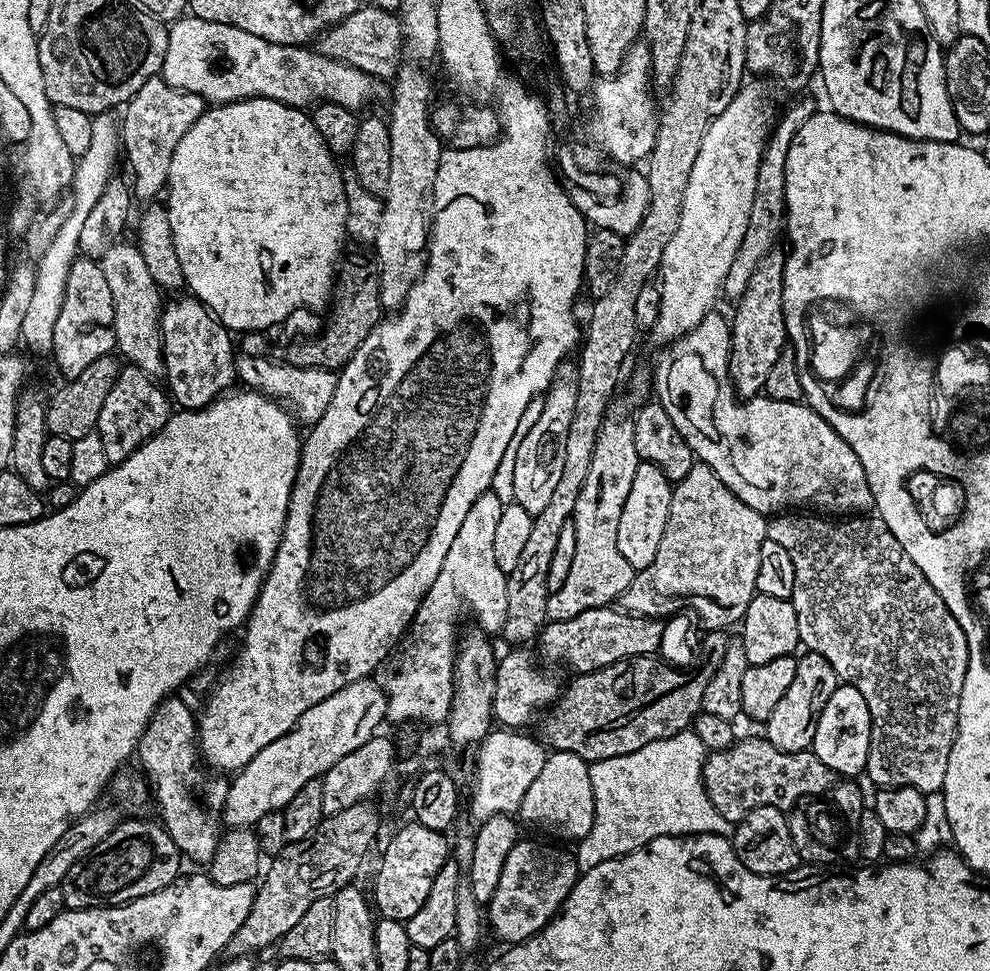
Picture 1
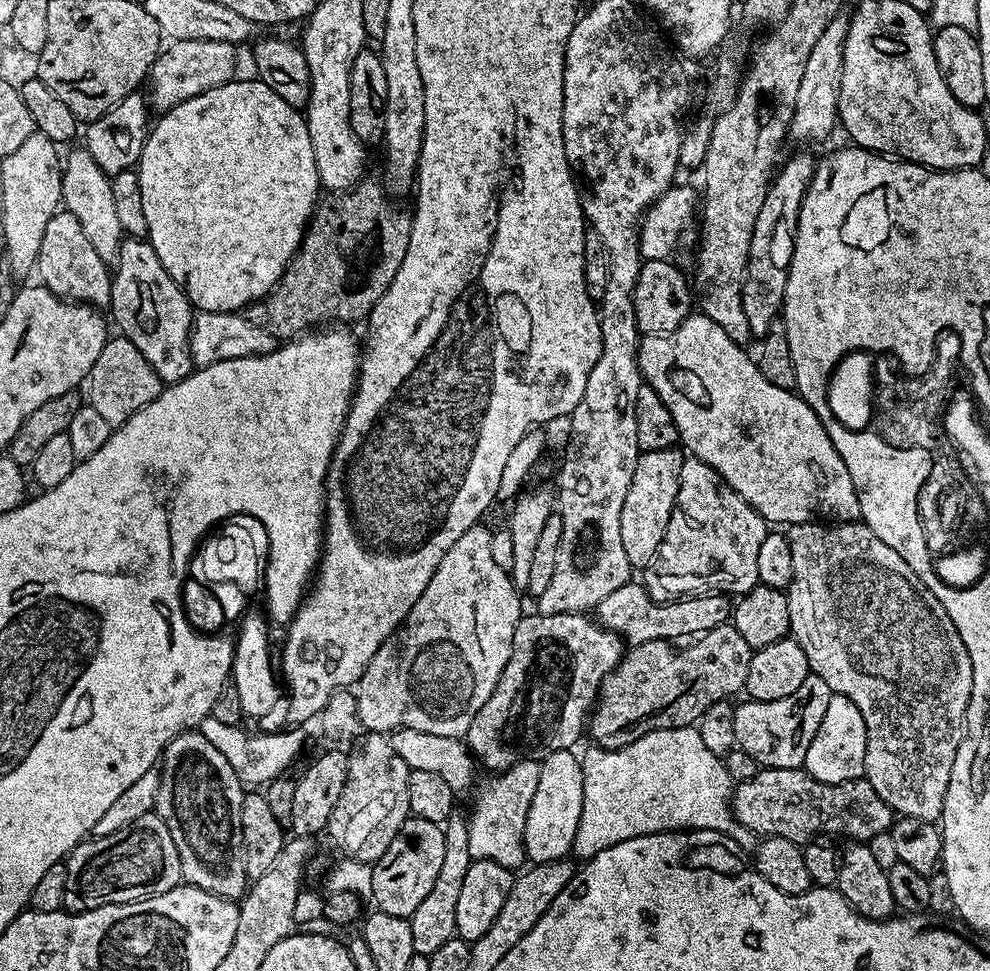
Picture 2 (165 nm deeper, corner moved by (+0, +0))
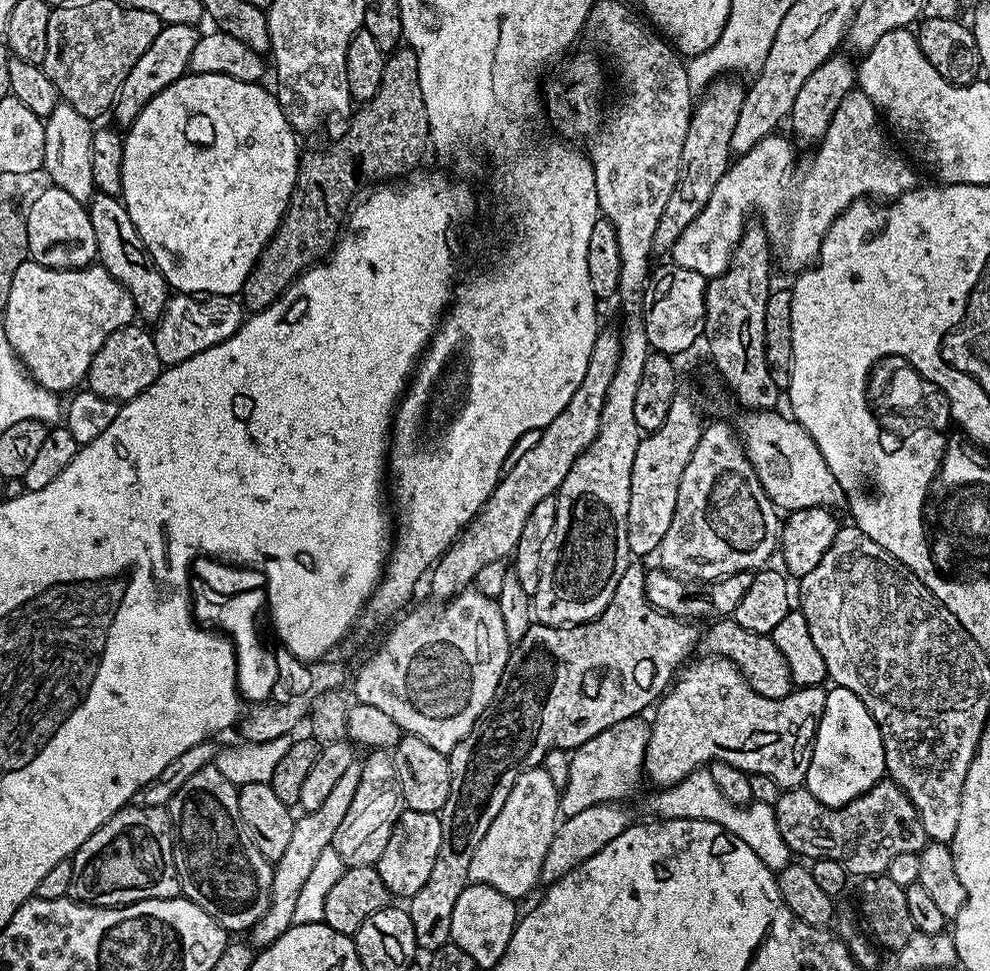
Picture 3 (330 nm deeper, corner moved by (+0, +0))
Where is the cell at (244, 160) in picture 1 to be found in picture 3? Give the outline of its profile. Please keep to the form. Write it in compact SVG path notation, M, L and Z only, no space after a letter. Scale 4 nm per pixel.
M193 72L180 76L174 82L170 82L170 86L166 86L166 90L162 90L158 94L154 94L154 98L150 98L150 102L146 102L146 106L142 110L142 114L138 114L138 118L134 118L134 122L127 125L126 131L123 133L124 149L122 150L122 190L120 196L124 201L126 210L130 214L130 222L134 222L134 230L138 230L138 234L142 238L142 242L146 246L146 250L152 256L153 262L158 266L158 270L164 275L168 282L169 289L175 290L180 294L199 294L200 296L236 296L240 291L240 287L246 282L246 278L250 274L250 270L256 265L256 260L262 254L262 250L270 242L272 235L278 230L278 226L282 222L282 218L288 209L288 203L292 197L292 191L296 185L296 175L298 174L298 166L300 165L300 157L302 148L296 145L298 141L298 133L292 129L290 122L286 122L286 114L282 114L282 106L276 100L275 95L271 91L264 89L263 83L242 82L238 78L230 78L226 74L214 74L213 72Z

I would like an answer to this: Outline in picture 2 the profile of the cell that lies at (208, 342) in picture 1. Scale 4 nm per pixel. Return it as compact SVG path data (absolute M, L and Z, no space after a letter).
M125 238L120 241L120 253L116 255L116 259L114 261L114 271L112 272L112 302L110 305L110 313L112 312L111 319L114 321L116 319L116 324L118 327L118 332L119 335L126 337L130 342L134 342L134 346L138 346L138 351L141 352L142 358L146 358L146 362L150 362L150 366L154 366L154 374L158 374L158 378L160 379L161 382L163 382L165 385L170 385L173 384L174 382L178 382L182 378L186 378L190 373L194 370L194 365L192 362L192 355L190 354L190 334L192 333L192 318L194 315L194 309L192 307L192 303L188 301L188 295L182 289L180 289L179 286L174 282L174 278L170 278L170 274L166 274L166 270L162 266L162 262L158 258L158 254L154 254L154 250L152 249L152 245L148 243L147 239L144 238Z

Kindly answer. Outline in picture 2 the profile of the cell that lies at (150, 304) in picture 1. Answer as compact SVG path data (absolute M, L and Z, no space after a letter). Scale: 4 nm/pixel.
M76 146L69 156L62 160L62 204L74 218L82 225L86 238L90 238L90 246L105 262L115 261L120 253L120 241L125 239L126 233L122 230L122 222L118 222L118 214L114 207L114 192L110 177L100 169L98 162L90 158L87 148Z

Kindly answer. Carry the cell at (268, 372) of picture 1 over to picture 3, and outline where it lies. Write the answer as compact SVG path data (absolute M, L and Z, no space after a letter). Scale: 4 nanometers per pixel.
M176 294L169 299L160 319L155 321L152 341L158 350L161 365L171 366L226 342L230 334L239 330L246 319L246 309L236 296L199 296Z

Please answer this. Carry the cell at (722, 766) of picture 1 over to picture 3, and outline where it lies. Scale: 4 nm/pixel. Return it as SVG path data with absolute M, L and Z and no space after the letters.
M890 778L879 780L878 783L870 790L866 790L866 794L862 794L858 798L854 798L846 806L841 808L831 808L822 802L818 802L818 798L814 798L814 794L810 794L808 789L801 786L799 788L790 788L781 791L778 802L775 804L776 821L778 822L778 830L782 830L782 838L786 838L786 846L797 857L807 858L809 861L814 860L839 860L843 862L848 870L849 877L863 878L865 876L882 876L887 873L890 862L894 862L894 858L898 858L898 854L919 854L925 845L928 843L928 835L925 832L925 827L922 825L922 818L918 814L918 810L914 806L914 802L910 802L910 798L900 789L897 784Z

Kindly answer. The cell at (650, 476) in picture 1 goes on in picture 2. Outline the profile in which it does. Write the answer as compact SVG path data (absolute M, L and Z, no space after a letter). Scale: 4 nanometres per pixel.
M679 447L640 453L634 466L634 478L630 478L630 490L626 490L626 502L622 502L622 546L633 569L643 569L662 546L666 526L678 498L685 459L685 453Z

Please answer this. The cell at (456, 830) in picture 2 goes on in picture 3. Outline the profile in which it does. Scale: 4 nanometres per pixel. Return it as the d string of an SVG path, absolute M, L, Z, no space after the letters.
M630 562L626 566L626 570L622 574L622 582L618 582L618 590L614 590L614 598L608 603L606 610L602 610L602 614L598 614L594 619L587 620L584 624L567 626L533 622L530 630L526 630L526 634L522 634L519 642L509 651L504 673L498 682L498 690L494 694L490 706L486 706L484 713L476 719L476 724L470 730L470 734L466 734L466 738L462 738L462 742L458 742L458 746L454 746L454 750L448 756L450 798L446 798L446 806L442 806L442 810L438 813L442 822L442 842L438 846L438 858L434 858L434 870L430 870L430 878L426 878L426 886L422 886L422 890L418 890L418 894L411 896L406 904L410 918L414 922L414 938L416 939L417 949L424 951L425 948L426 951L435 953L443 944L451 941L450 917L454 914L454 902L458 902L458 894L462 894L462 890L470 882L468 875L470 874L470 861L474 858L474 850L478 850L478 842L482 842L486 830L490 830L490 822L494 822L494 818L498 818L498 810L502 810L502 802L506 802L506 794L510 794L510 790L517 778L520 777L522 769L539 768L543 765L548 752L556 749L575 750L590 738L602 734L602 730L606 730L631 716L640 716L644 714L648 707L649 711L668 691L674 677L681 671L685 661L689 659L687 656L695 650L696 644L698 648L701 643L702 632L701 629L696 629L699 627L695 623L679 620L670 614L659 612L648 601L646 598L646 568L645 565L640 564L643 563Z

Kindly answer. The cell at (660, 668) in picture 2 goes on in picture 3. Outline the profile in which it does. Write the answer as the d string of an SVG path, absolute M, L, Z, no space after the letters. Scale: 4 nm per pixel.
M725 618L717 620L711 625L709 632L705 631L702 636L703 647L706 648L711 655L721 659L728 660L740 673L744 675L744 680L755 692L762 694L762 698L786 698L794 690L792 675L790 674L790 666L786 666L786 658L782 658L782 652L778 650L778 646L774 646L771 635L763 636L762 634L754 634L754 630L745 630L743 626L738 626L735 618Z

